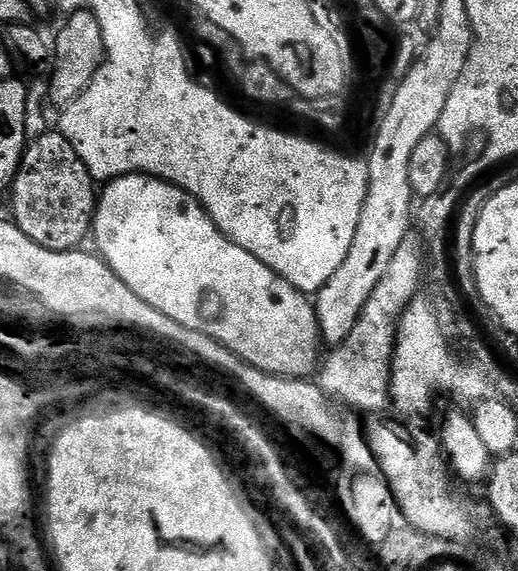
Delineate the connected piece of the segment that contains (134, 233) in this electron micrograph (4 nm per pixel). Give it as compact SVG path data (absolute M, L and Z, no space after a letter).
M129 173L123 177L116 177L112 181L105 182L103 189L106 190L103 193L101 190L97 194L94 206L92 241L98 244L97 252L109 265L110 270L124 283L128 283L128 287L132 287L132 291L136 291L136 295L140 295L140 299L152 303L152 307L156 307L156 311L164 311L164 315L168 315L168 319L176 319L176 323L180 323L184 327L192 327L192 331L200 331L204 335L216 339L221 345L232 350L237 357L241 357L243 361L255 365L257 369L263 369L266 373L279 379L310 379L319 372L320 356L318 357L318 352L324 349L324 342L311 298L296 287L292 287L292 283L288 283L277 273L272 272L264 263L260 263L260 259L256 259L256 255L244 251L244 247L228 240L216 227L214 220L207 215L206 208L202 206L201 201L197 201L191 193L184 192L180 187L162 181L159 177L150 177L146 173Z

